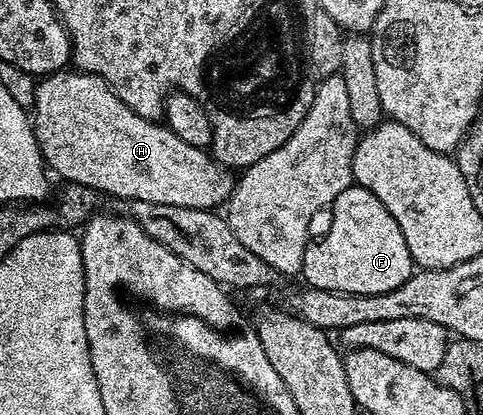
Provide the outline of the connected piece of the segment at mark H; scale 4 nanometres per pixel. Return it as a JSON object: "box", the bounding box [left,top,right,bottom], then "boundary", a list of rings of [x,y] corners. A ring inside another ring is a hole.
{"box":[31,71,235,210],"boundary":[[[62,71],[37,81],[31,120],[48,168],[64,180],[130,201],[167,203],[183,210],[216,210],[233,194],[235,177],[206,150],[183,143],[164,124],[140,117],[94,73]]]}

